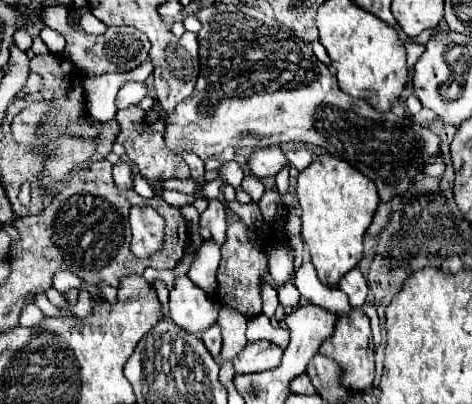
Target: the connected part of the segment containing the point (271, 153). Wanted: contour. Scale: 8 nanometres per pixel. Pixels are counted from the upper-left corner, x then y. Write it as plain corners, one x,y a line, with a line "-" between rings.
261,148
249,156
249,172
255,178
275,176
285,164
289,164
289,162
281,148

